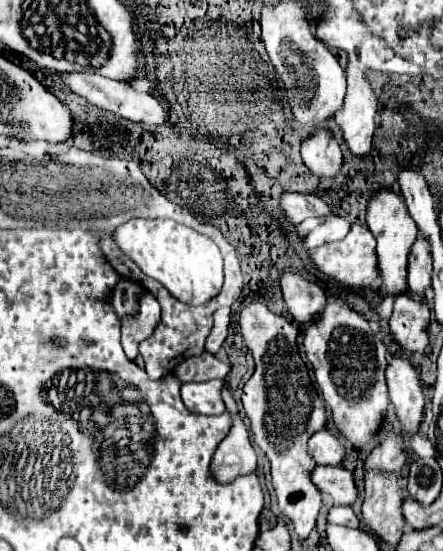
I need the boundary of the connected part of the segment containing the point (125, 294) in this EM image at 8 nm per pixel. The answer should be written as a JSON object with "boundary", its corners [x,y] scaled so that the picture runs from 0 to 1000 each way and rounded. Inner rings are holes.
{"boundary":[[[271,506],[266,517],[257,521],[257,535],[253,535],[253,554],[266,568],[266,575],[284,572],[284,568],[302,568],[312,550],[307,550],[307,535],[321,521],[312,514],[302,514],[298,506]]]}

